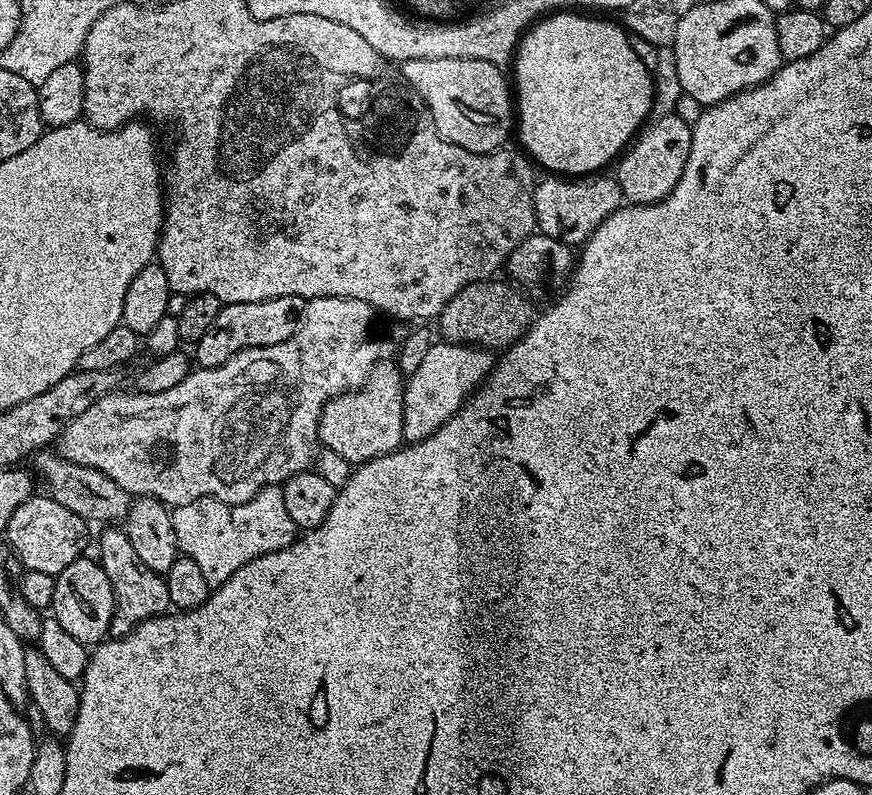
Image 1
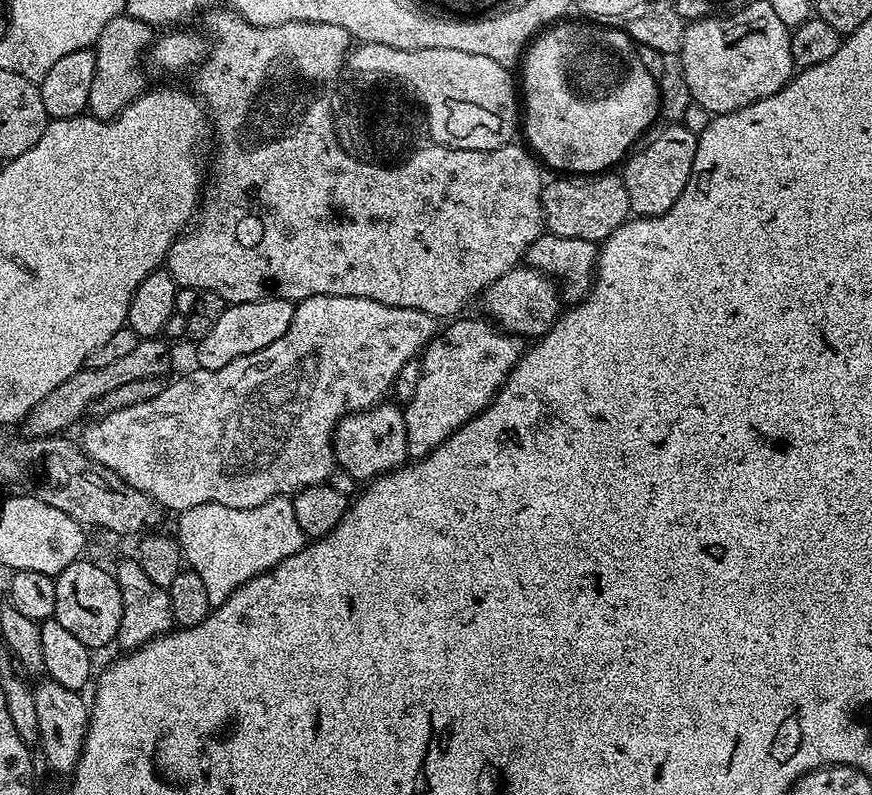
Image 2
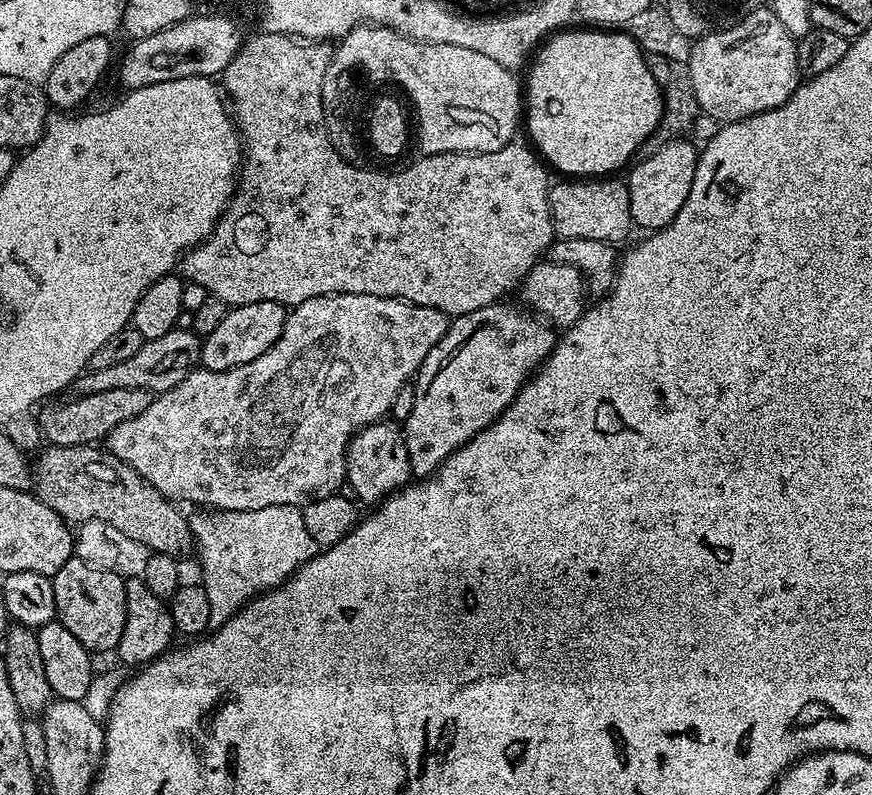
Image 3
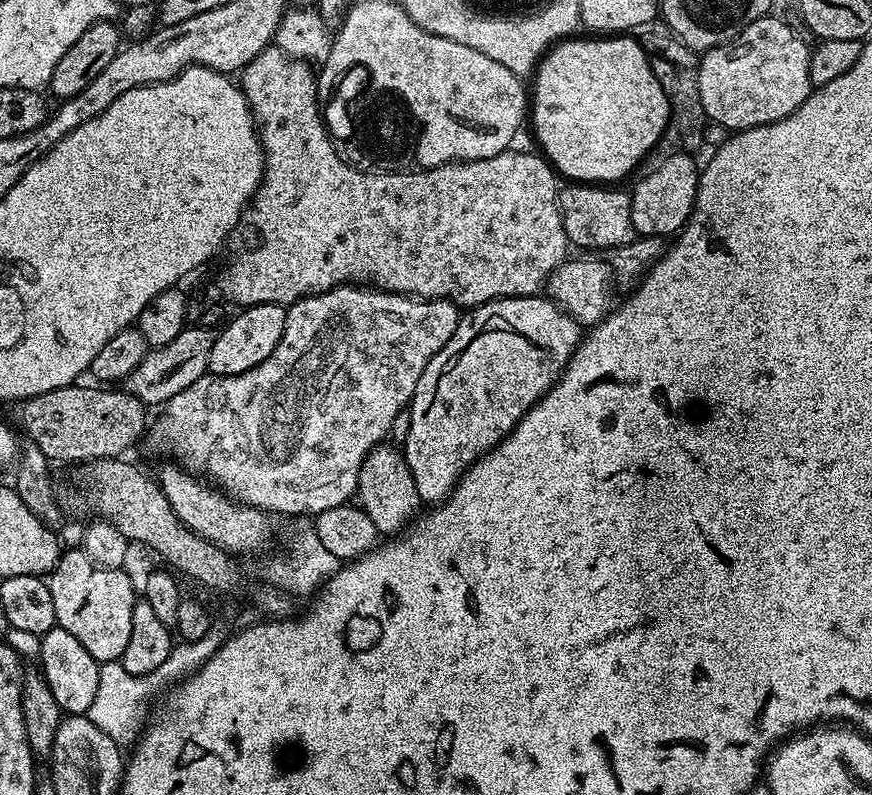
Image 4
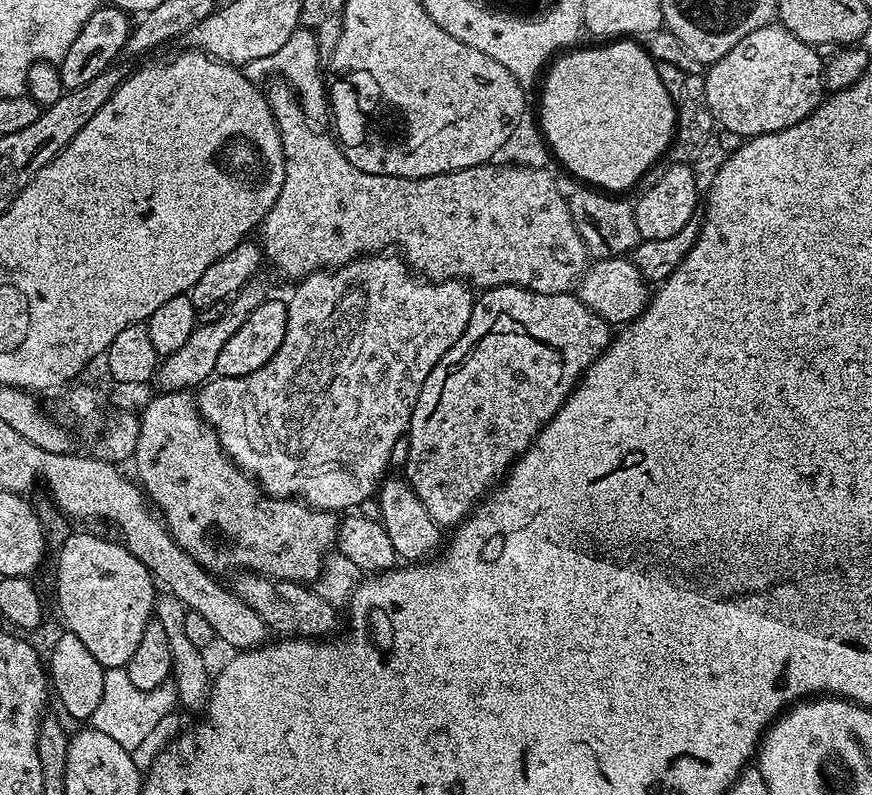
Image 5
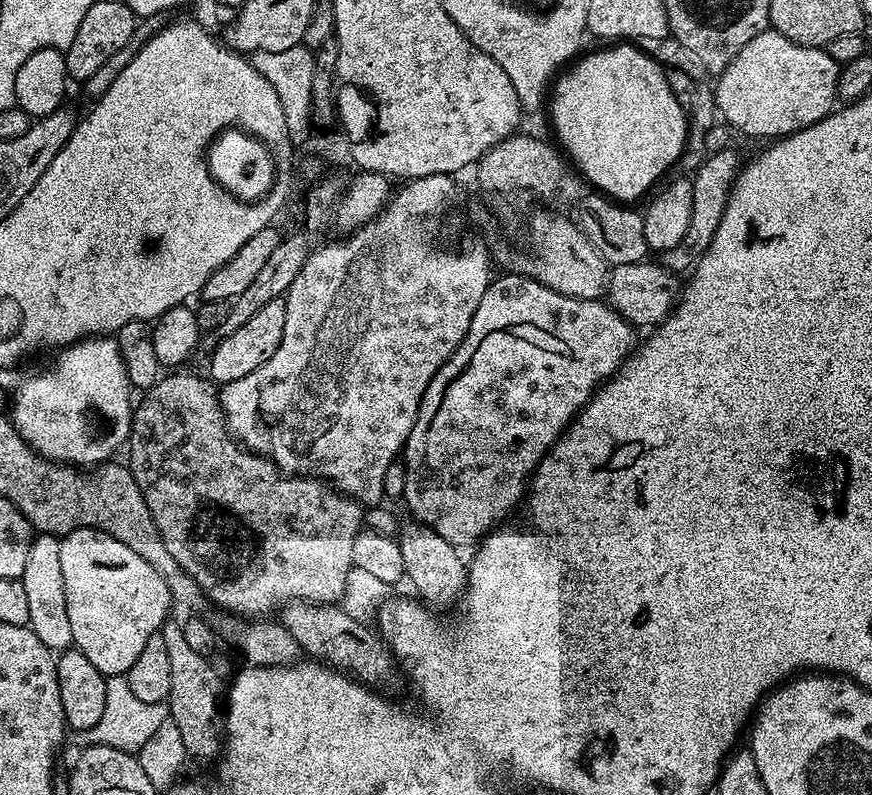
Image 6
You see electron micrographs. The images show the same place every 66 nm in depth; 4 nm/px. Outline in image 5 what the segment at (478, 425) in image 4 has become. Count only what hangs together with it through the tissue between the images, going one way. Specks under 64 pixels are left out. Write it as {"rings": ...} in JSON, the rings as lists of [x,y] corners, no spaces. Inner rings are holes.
{"rings":[[[498,286],[485,288],[475,297],[470,322],[466,322],[466,330],[462,330],[462,338],[442,354],[438,366],[430,370],[426,383],[422,385],[422,394],[418,394],[418,402],[412,411],[408,423],[407,437],[410,442],[408,460],[402,469],[403,479],[418,494],[422,506],[426,506],[426,514],[435,524],[441,526],[455,526],[468,517],[477,503],[492,491],[494,485],[519,461],[520,457],[533,447],[536,435],[544,430],[547,424],[559,413],[560,409],[568,403],[568,395],[576,391],[577,384],[581,383],[586,369],[591,368],[600,355],[608,351],[614,332],[604,319],[594,314],[582,303],[579,295],[559,292],[558,294],[538,294],[534,290],[526,290],[518,286]]]}

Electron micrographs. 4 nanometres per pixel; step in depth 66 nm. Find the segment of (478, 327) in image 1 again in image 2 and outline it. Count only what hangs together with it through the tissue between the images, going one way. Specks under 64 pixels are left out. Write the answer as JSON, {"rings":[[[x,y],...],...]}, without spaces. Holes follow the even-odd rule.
{"rings":[[[517,266],[502,274],[502,278],[484,289],[483,300],[483,315],[497,328],[521,338],[540,338],[551,333],[553,324],[562,315],[562,295],[557,281],[527,266]]]}

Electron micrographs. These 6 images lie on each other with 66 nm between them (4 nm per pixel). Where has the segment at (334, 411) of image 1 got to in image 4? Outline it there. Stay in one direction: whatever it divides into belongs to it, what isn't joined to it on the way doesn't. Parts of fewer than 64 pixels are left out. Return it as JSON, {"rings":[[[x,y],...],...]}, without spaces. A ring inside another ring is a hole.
{"rings":[[[385,442],[373,448],[362,462],[355,499],[370,518],[370,522],[374,522],[376,531],[380,534],[399,534],[417,519],[422,501],[414,486],[414,478],[410,475],[410,466],[406,466],[406,458],[399,447]]]}

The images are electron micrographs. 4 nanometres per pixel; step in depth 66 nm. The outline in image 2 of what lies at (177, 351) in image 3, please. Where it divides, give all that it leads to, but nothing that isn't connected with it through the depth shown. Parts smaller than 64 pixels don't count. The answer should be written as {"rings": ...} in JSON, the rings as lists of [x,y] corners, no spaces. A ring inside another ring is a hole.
{"rings":[[[141,338],[138,346],[130,350],[130,354],[125,354],[123,358],[117,358],[115,362],[110,362],[110,366],[87,366],[79,368],[62,386],[55,390],[50,390],[44,400],[37,400],[32,407],[27,409],[22,420],[22,428],[25,428],[29,437],[55,436],[63,433],[63,428],[71,426],[75,420],[80,419],[87,408],[91,409],[110,390],[118,390],[125,382],[135,382],[138,378],[163,377],[164,371],[172,364],[172,356],[168,353],[169,345],[160,338]]]}

